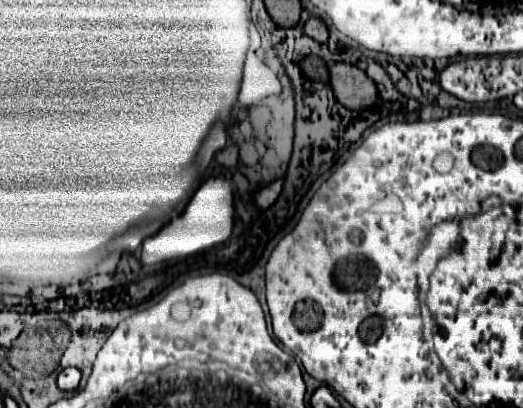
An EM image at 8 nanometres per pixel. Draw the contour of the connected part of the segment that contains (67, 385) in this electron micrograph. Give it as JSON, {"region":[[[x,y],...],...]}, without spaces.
{"region":[[[67,367],[67,369],[63,369],[63,371],[59,373],[59,377],[57,377],[57,387],[59,387],[61,391],[73,391],[73,389],[77,389],[79,379],[81,379],[81,371],[75,369],[75,367]]]}

